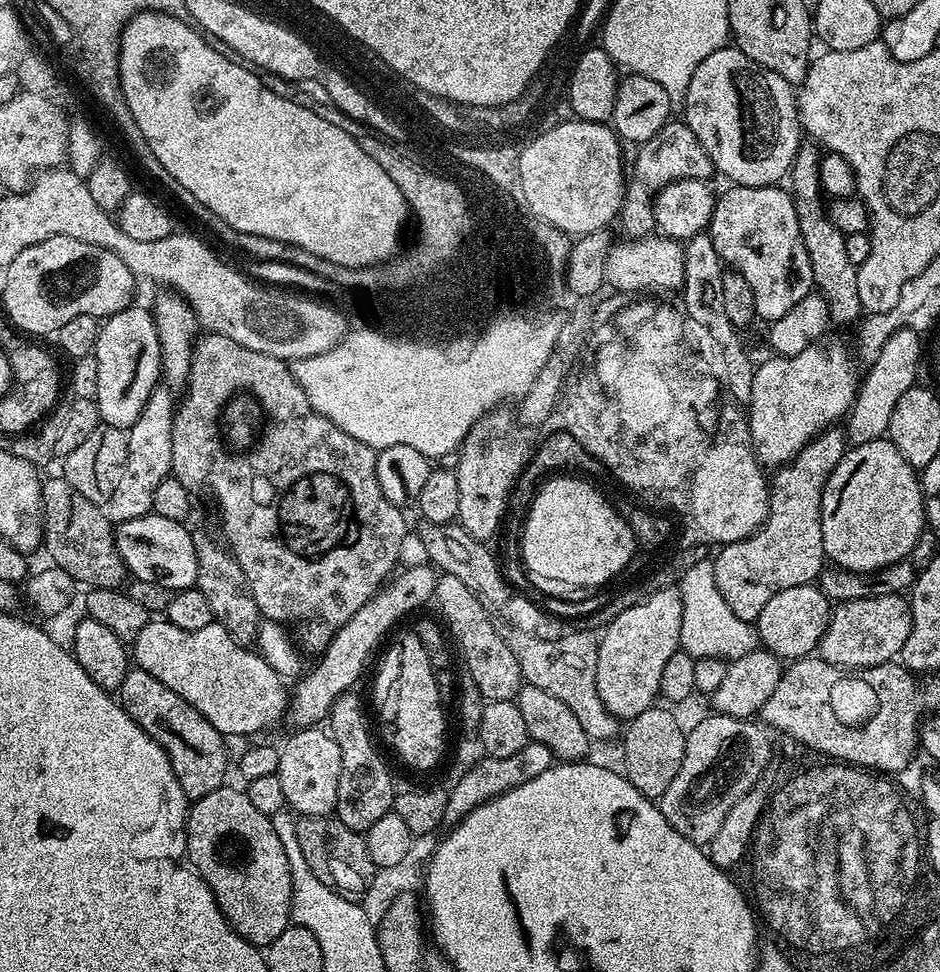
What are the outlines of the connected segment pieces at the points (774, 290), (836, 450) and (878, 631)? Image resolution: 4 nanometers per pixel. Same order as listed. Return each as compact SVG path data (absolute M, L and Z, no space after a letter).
M780 186L762 188L729 187L729 192L715 201L717 213L729 212L732 224L740 235L740 252L744 255L743 271L752 284L756 298L755 315L765 316L768 322L773 322L785 315L794 305L802 302L813 291L812 263L804 245L804 236L800 232L800 218L796 213L796 202L791 191L783 192Z
M824 431L819 434L824 437L822 440L816 436L820 444L812 440L791 463L785 464L773 475L776 477L771 477L771 512L767 520L751 536L719 549L726 556L740 556L736 558L736 564L760 570L760 584L766 584L770 592L811 584L826 567L820 507L824 486L844 457L840 441L846 436L844 432L838 436L827 436Z
M903 595L846 600L835 605L828 629L820 640L818 656L844 669L865 670L899 657L911 635L912 614Z

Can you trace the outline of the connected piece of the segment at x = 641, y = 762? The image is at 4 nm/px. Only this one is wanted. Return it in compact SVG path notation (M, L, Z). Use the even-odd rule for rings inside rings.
M653 706L642 710L642 714L627 721L622 732L625 768L623 771L628 781L649 798L660 798L663 795L674 776L678 774L683 754L686 752L685 725L680 725L680 720L674 713L660 707Z

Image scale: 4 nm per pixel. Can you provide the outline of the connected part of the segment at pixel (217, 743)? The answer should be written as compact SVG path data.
M135 666L129 667L126 678L122 678L118 689L118 702L130 714L133 722L144 731L151 740L156 740L158 746L164 748L164 753L168 756L170 766L178 778L178 786L182 786L184 795L189 801L195 802L201 800L206 794L210 794L215 788L221 787L225 783L224 771L228 768L228 756L226 751L225 737L202 715L186 698L174 694L170 686L158 682L154 674Z

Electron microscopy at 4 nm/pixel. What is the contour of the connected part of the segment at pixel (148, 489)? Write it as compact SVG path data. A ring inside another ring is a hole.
M158 386L150 394L142 414L132 423L128 433L128 457L126 466L122 466L122 474L114 486L114 494L108 499L106 515L113 522L123 522L142 518L152 510L154 486L169 476L172 470L172 417L174 415L173 393L169 389Z

